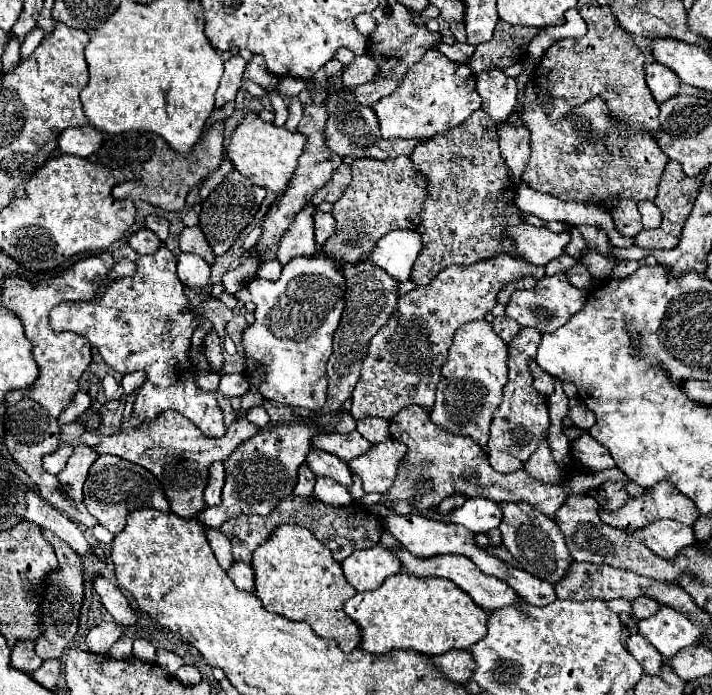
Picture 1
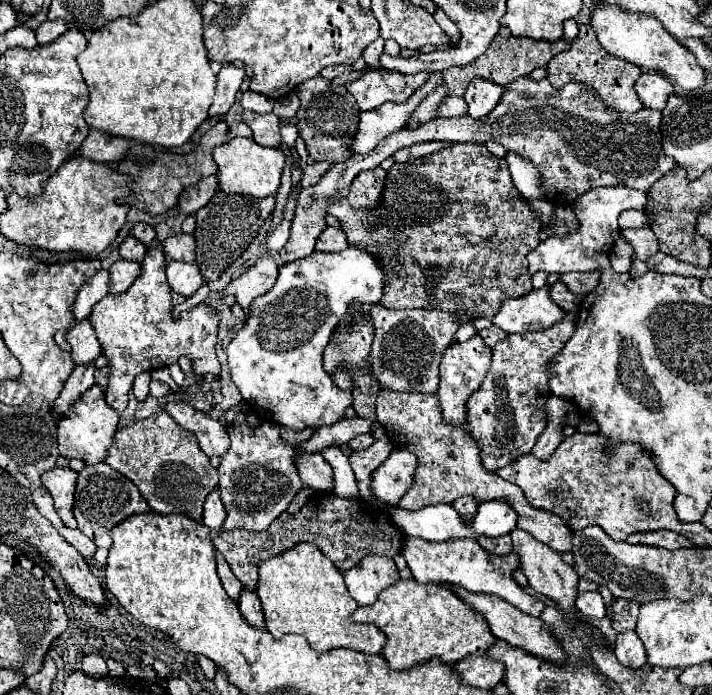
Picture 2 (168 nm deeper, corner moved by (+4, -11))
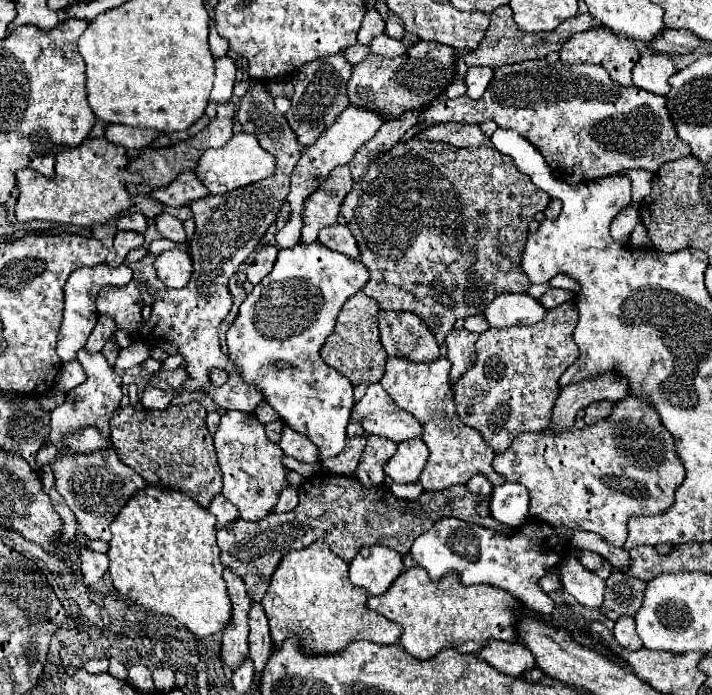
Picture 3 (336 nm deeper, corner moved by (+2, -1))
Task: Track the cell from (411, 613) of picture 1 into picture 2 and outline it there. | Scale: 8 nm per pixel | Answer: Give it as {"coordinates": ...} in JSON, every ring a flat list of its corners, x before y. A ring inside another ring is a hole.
{"coordinates":[[415,579,397,581,395,585,385,589,373,605,359,607,353,613,353,621,375,623,387,635,387,645,383,647,381,655,389,661,391,669,411,669,419,663,427,663,433,657,439,657,441,661,453,665,467,655,485,655,495,645,495,637,481,613,477,613,471,605,459,599,449,587,425,587]]}

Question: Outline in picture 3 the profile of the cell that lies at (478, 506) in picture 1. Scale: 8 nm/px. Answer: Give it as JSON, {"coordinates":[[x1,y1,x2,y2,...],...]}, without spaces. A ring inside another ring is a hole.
{"coordinates":[[505,483,491,493,491,517,509,527,525,525,529,519,529,493,519,483]]}

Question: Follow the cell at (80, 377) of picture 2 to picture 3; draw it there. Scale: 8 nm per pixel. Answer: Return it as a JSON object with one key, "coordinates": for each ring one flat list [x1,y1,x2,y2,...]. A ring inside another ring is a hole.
{"coordinates":[[99,317,99,321,97,321,97,325,95,325,95,329,93,329,93,333,91,333,91,337,89,337,89,341,85,343,85,351,87,353,99,353,101,349,103,349,103,345,107,343,107,339,115,333,115,323,113,323,113,319,109,319,109,317]]}

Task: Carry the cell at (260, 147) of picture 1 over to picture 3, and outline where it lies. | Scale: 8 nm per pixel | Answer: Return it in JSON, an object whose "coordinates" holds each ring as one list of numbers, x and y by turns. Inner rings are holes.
{"coordinates":[[249,133,233,135,233,139,219,149,207,149,201,155,199,165,195,169,195,173,205,183,205,187,211,191,211,195,227,193,227,191,233,191,237,187,267,179,267,177,271,177,273,171,275,171,275,155,265,151,261,147,261,143,257,141,257,137,249,135]]}

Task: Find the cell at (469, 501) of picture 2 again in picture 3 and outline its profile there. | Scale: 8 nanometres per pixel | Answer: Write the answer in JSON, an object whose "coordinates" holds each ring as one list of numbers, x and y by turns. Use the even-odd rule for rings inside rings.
{"coordinates":[[475,475,475,477,469,479,467,489,471,489,471,493,479,493,479,495,487,497,487,495,491,495,493,485,487,481,487,477,483,477,483,475]]}

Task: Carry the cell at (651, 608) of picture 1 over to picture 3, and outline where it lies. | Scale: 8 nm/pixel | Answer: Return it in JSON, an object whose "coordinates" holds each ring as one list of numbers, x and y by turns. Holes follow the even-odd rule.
{"coordinates":[[613,571,609,579,605,581,605,601,599,607,599,611,609,617,611,621,617,621,623,615,635,615,643,601,645,583,635,581,633,577,623,577,623,573]]}

